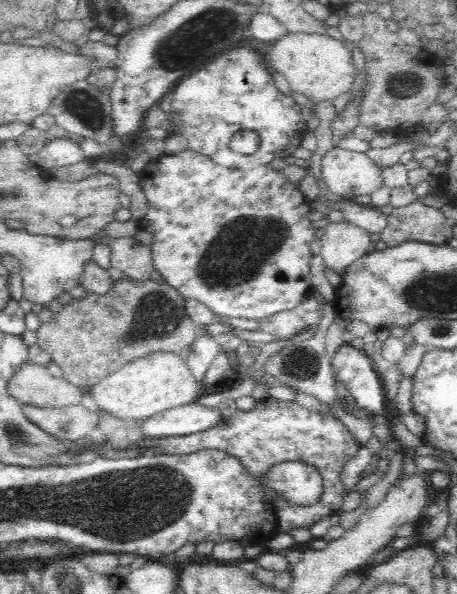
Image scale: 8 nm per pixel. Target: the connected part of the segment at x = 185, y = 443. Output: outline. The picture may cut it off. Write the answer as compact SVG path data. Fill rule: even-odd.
M267 398L266 401L259 401L251 410L243 411L237 409L229 418L223 418L217 426L204 430L203 432L196 432L195 434L186 434L183 436L171 436L164 437L147 437L136 440L134 443L129 443L126 447L119 449L121 454L129 452L129 454L143 454L149 455L149 452L154 452L158 455L179 455L187 456L187 454L195 454L195 452L201 452L201 450L222 450L229 453L231 456L238 458L247 471L260 475L266 470L269 470L271 466L279 464L280 462L293 462L301 461L310 465L313 465L321 477L323 477L323 494L321 494L321 500L313 506L288 506L282 502L282 498L274 496L272 492L265 492L269 497L273 497L273 501L277 503L277 520L278 529L281 533L291 533L293 530L310 529L314 524L317 524L323 516L333 514L343 506L343 500L345 500L345 489L339 482L340 468L351 460L357 454L357 451L361 448L355 437L351 434L351 431L339 420L333 419L333 417L319 415L313 411L308 411L304 407L301 407L296 401L278 401L277 399Z

